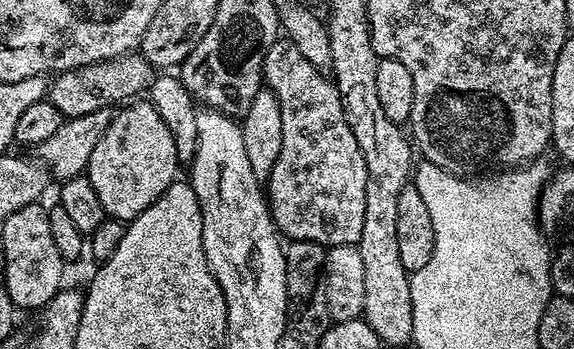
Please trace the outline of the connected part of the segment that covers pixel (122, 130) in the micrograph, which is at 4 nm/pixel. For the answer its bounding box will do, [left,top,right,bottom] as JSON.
[86,102,181,222]

